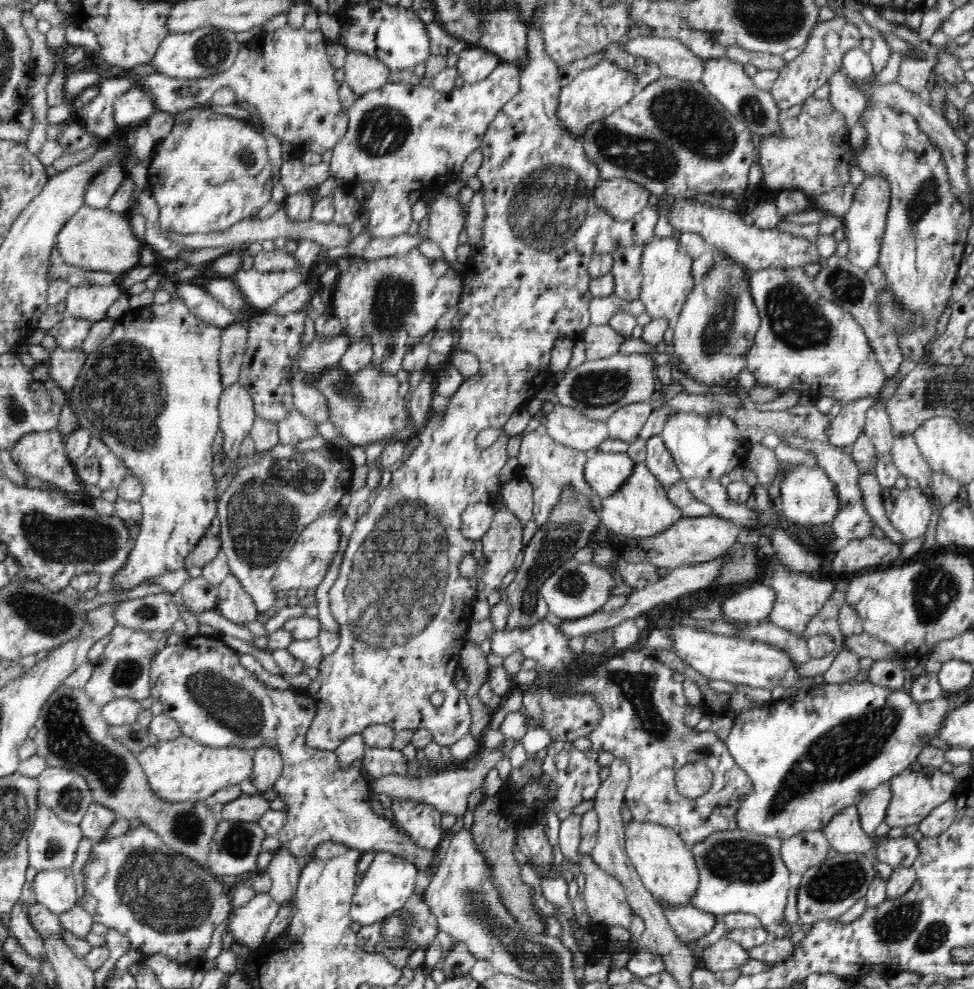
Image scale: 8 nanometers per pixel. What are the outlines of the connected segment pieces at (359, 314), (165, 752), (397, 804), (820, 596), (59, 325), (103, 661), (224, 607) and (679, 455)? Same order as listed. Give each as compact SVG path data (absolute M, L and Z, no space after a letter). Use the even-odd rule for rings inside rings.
M420 249L410 250L408 254L398 254L388 258L368 260L364 257L350 257L348 272L340 274L340 280L331 285L333 308L331 312L338 317L343 332L350 337L350 344L368 337L372 343L373 358L370 364L386 373L396 375L403 368L404 356L408 347L414 347L421 338L436 326L440 316L460 302L462 294L462 274L452 270L443 258L434 260L424 256Z
M185 734L174 740L159 741L154 746L150 745L148 748L144 748L136 755L138 762L142 765L142 770L148 777L148 783L154 791L154 796L173 803L199 800L212 801L215 792L222 790L224 787L238 785L252 776L253 751L240 747L212 748L197 743Z
M394 799L391 810L402 831L421 847L437 849L443 840L440 818L443 813L434 806L414 799Z
M774 564L772 567L773 576L770 586L777 593L777 600L772 606L773 610L769 620L798 636L806 630L806 626L812 617L824 608L825 602L835 590L835 584L828 581L814 580L809 575L793 572L782 564Z
M66 316L48 329L45 334L52 335L56 339L56 346L66 350L76 349L80 348L82 342L86 340L92 325L93 322L91 320Z
M115 627L110 634L110 642L93 665L91 677L85 684L86 695L100 708L115 699L127 697L140 701L152 696L149 685L151 658L167 645L166 642L167 637L162 632Z
M234 575L226 576L217 588L219 592L216 611L226 620L236 625L257 620L259 610Z
M693 412L672 413L665 422L661 437L670 449L684 480L692 477L720 479L736 466L744 465L752 443L740 434L734 420L724 413L700 415Z

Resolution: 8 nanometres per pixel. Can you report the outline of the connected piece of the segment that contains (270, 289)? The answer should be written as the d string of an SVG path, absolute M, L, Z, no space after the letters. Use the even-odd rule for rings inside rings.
M254 266L250 270L241 268L232 276L248 306L263 311L306 278L307 275L296 269L265 273Z

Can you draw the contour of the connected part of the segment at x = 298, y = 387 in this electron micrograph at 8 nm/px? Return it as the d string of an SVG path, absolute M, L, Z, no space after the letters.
M300 374L294 376L292 383L295 409L316 425L329 420L329 408L325 396L312 386L306 386L300 380Z

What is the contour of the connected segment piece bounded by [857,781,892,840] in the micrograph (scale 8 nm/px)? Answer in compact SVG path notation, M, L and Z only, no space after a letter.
M886 781L871 791L867 791L867 795L857 804L862 829L875 840L878 839L875 837L874 831L878 828L878 824L884 822L891 798L890 783Z

